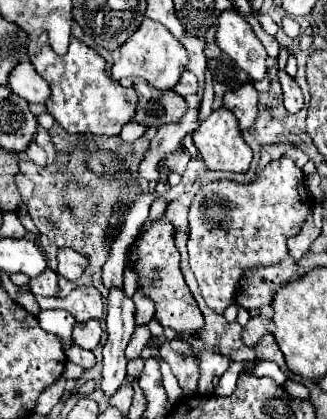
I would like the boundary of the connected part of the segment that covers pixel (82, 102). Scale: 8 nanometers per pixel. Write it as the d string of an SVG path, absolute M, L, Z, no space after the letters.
M41 32L29 44L29 60L51 86L51 98L47 100L49 114L67 130L67 132L85 132L97 136L117 136L135 114L137 94L133 86L123 87L105 72L105 58L91 46L79 42L71 36L67 54L59 56L49 46L49 34Z

